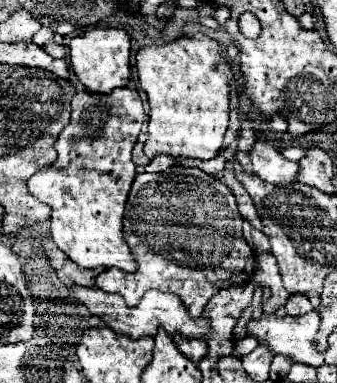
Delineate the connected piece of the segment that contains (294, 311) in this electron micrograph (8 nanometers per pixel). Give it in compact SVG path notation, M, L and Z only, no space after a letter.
M290 295L290 299L286 301L288 315L304 315L308 311L312 311L312 303L306 295Z

